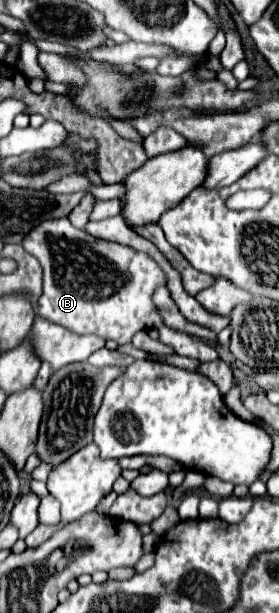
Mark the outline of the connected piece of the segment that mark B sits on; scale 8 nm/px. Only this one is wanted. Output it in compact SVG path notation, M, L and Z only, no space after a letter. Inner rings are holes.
M67 218L43 220L23 238L23 248L33 254L43 268L43 294L39 298L39 316L61 324L77 334L95 334L117 344L129 344L139 330L155 326L161 332L161 342L175 348L177 354L211 362L217 360L217 350L211 344L191 338L185 332L167 328L151 302L157 286L165 284L163 270L143 252L105 242L75 228Z

